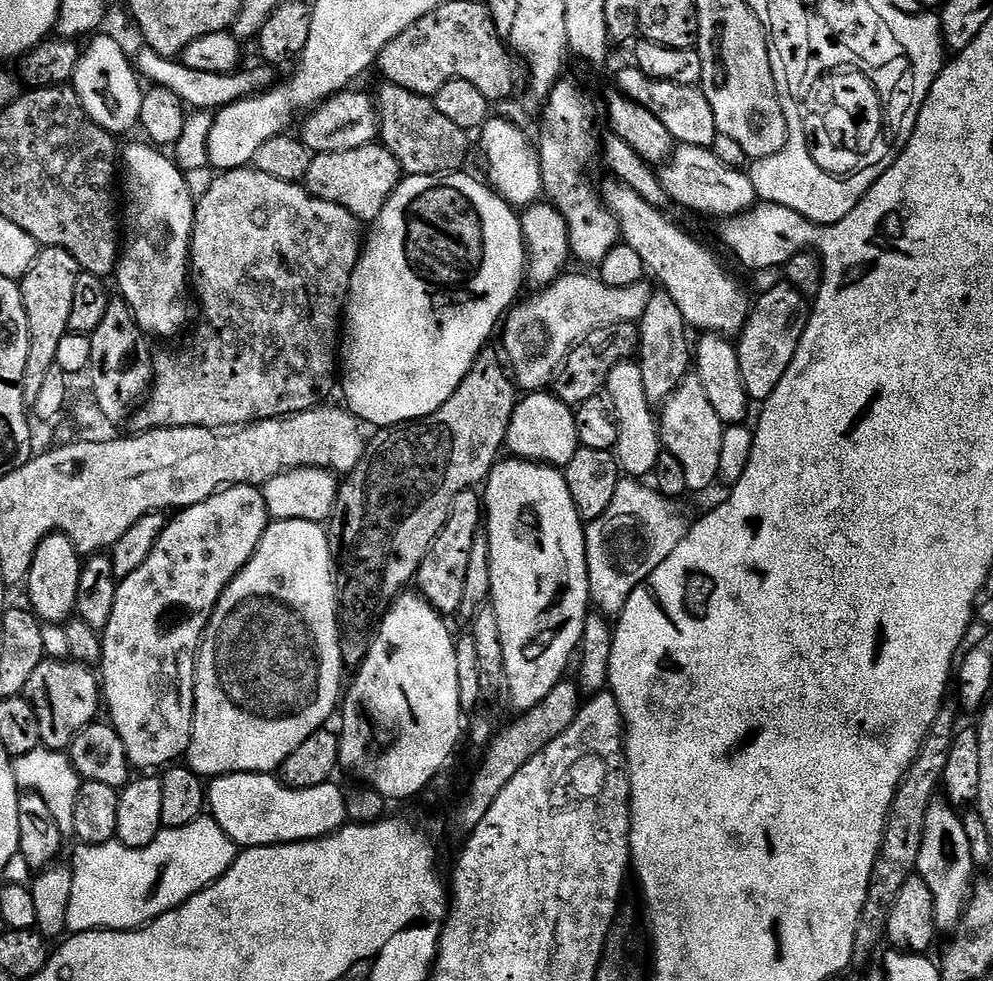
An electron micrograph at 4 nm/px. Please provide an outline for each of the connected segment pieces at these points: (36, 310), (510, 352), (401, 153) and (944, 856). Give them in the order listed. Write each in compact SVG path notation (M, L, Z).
M41 247L30 270L19 281L22 302L26 306L27 332L30 334L30 350L26 358L23 382L25 401L38 398L38 389L46 378L46 370L54 367L58 346L61 345L62 338L69 333L74 281L78 279L81 270L78 261L66 250Z
M568 275L559 276L549 288L533 291L529 300L521 299L503 321L502 356L521 389L547 389L573 348L596 328L640 321L642 314L646 314L646 305L650 303L654 291L653 285L648 285L648 282L615 288L606 286L595 275Z
M381 83L374 103L378 117L378 140L394 154L401 169L410 176L447 176L465 167L469 133L454 126L438 110L435 99L419 96L397 84Z
M933 799L926 810L926 826L922 830L922 850L918 850L916 872L924 879L926 886L930 886L936 927L941 933L951 933L959 926L974 887L972 871L970 838L966 838L963 815L947 799Z

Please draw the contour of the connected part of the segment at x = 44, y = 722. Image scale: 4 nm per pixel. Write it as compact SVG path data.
M46 658L30 674L30 682L26 682L23 695L34 706L34 714L38 714L38 734L43 747L53 750L71 749L76 735L97 719L102 712L102 684L91 667L79 664L71 658L53 660Z

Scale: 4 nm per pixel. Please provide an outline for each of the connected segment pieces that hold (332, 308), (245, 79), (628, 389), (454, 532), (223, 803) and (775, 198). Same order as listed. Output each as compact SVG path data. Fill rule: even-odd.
M245 166L243 168L231 168L228 172L220 172L217 180L209 186L204 192L204 197L196 200L196 217L194 218L194 226L192 227L192 251L190 253L190 284L194 289L194 296L200 299L200 325L196 328L196 333L192 336L192 341L185 346L181 352L160 352L155 353L152 362L152 384L150 391L147 393L146 399L135 409L134 415L131 417L133 429L147 430L150 428L181 428L182 426L198 426L199 428L238 428L246 424L252 424L256 420L276 420L280 416L293 416L299 412L305 412L311 408L323 405L324 400L332 392L332 387L338 384L338 349L342 343L342 317L344 315L344 305L348 299L348 287L350 286L350 278L354 274L354 266L360 261L362 251L362 232L360 236L360 228L362 221L354 214L350 214L350 210L346 210L342 205L334 202L326 202L322 198L313 196L303 183L297 182L291 184L282 178L274 178L270 174L262 174L262 170Z
M144 46L141 49L141 52L134 56L134 67L137 73L142 74L145 81L152 80L148 82L158 82L159 87L174 90L174 94L178 94L178 98L186 106L208 106L204 104L223 106L233 104L243 97L254 96L257 92L263 92L271 88L274 83L274 77L272 77L273 69L268 66L252 68L249 72L244 72L245 70L234 72L192 72L185 64L181 64L175 59L159 56L153 48Z
M624 361L611 370L605 389L614 402L615 416L619 420L619 442L614 450L621 471L630 478L646 478L655 471L662 451L658 420L643 385L642 370L637 361Z
M472 490L458 494L450 506L448 517L438 538L434 538L426 558L416 572L414 584L419 595L423 596L424 601L435 612L439 612L445 618L455 617L462 606L462 590L466 590L466 565L470 558L470 549L474 546L474 538L481 533L481 530L481 497Z
M231 772L228 776L215 777L207 785L206 788L206 808L213 820L218 822L218 826L222 826L222 830L232 841L241 849L245 848L261 848L267 844L297 844L299 840L320 840L323 836L329 836L332 832L337 832L339 828L344 827L348 820L346 814L346 802L344 801L345 789L340 789L336 782L329 782L322 786L310 786L309 788L290 788L283 780L272 774L263 772Z
M798 131L791 133L786 146L782 146L779 154L771 156L769 160L751 161L750 164L752 185L763 203L786 206L802 214L802 218L806 218L811 224L821 226L842 222L842 218L846 218L846 214L850 214L850 210L858 206L860 199L868 193L869 186L880 174L878 170L864 172L864 175L846 184L828 180L827 176L820 175L820 171L808 159L804 138Z

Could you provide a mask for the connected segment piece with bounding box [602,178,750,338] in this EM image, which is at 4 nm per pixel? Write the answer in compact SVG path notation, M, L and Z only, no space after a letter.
M608 178L604 188L602 184L602 199L612 211L623 243L642 257L647 271L660 279L659 287L678 302L685 325L692 330L701 328L699 331L704 334L739 337L748 321L750 296L748 300L743 286L720 265L719 258L703 248L690 233L671 224L661 209L650 206L646 198L638 198L622 181Z

